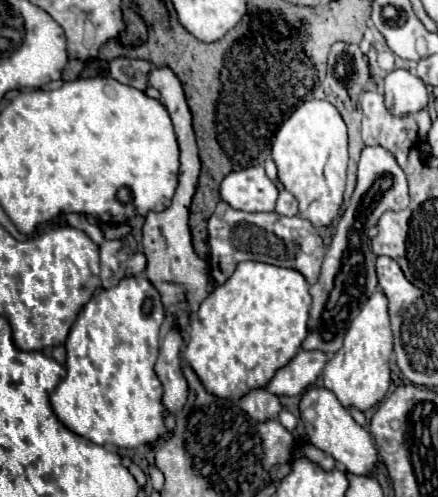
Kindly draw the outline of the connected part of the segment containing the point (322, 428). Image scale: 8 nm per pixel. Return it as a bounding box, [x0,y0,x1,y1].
[300,386,380,474]

